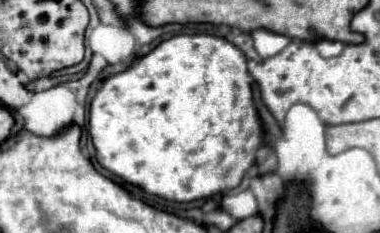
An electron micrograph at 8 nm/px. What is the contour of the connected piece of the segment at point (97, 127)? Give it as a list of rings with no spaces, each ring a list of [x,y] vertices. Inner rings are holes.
[[[175,35],[175,37],[159,43],[151,53],[137,59],[137,63],[133,67],[105,79],[103,87],[93,97],[91,111],[89,111],[89,133],[91,133],[93,145],[97,149],[97,161],[107,171],[121,177],[123,181],[127,181],[131,185],[137,185],[151,195],[159,195],[163,199],[179,201],[179,203],[187,203],[187,201],[195,201],[195,199],[203,199],[203,197],[213,197],[217,193],[225,193],[225,191],[237,187],[241,183],[245,171],[255,163],[255,153],[263,143],[263,135],[261,135],[263,131],[261,131],[261,121],[259,121],[255,105],[253,105],[251,83],[253,83],[253,77],[247,71],[245,55],[237,47],[233,47],[233,43],[225,41],[223,37],[215,37],[215,35]]]

